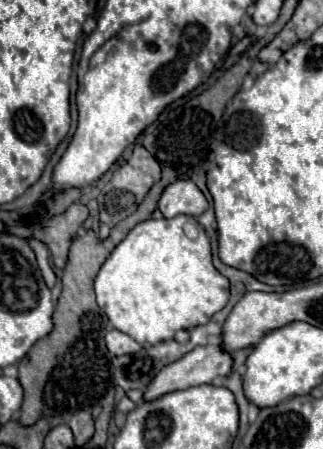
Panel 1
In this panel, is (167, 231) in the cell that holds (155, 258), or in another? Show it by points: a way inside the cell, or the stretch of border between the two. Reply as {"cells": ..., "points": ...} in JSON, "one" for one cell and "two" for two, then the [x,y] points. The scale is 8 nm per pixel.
{"cells":"one","points":[[166,245]]}

